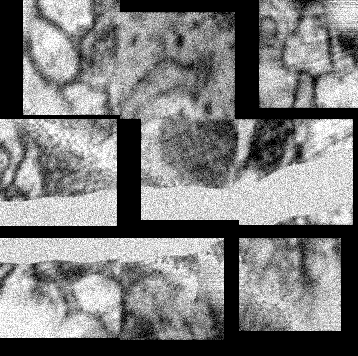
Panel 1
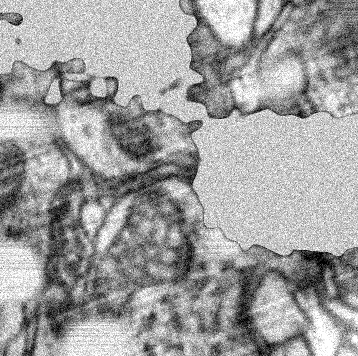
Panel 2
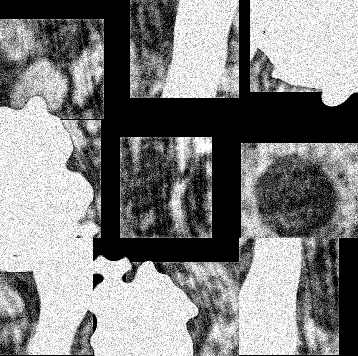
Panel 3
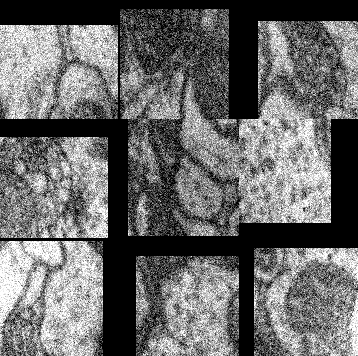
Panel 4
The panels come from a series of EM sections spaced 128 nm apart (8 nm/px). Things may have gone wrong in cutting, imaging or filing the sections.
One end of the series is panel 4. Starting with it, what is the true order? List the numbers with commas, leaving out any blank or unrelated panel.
4, 1, 3, 2

